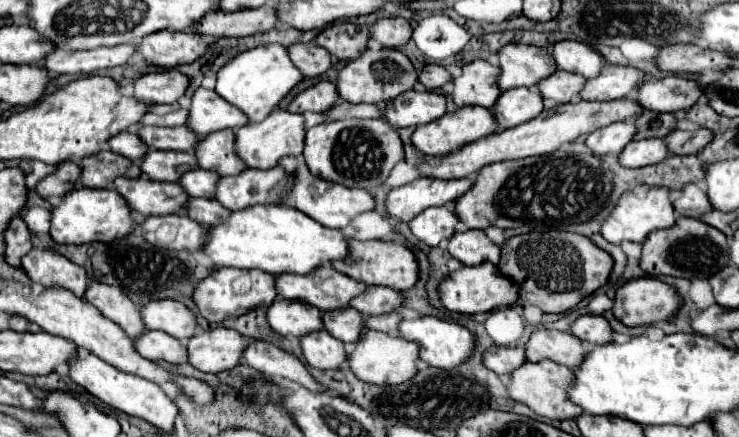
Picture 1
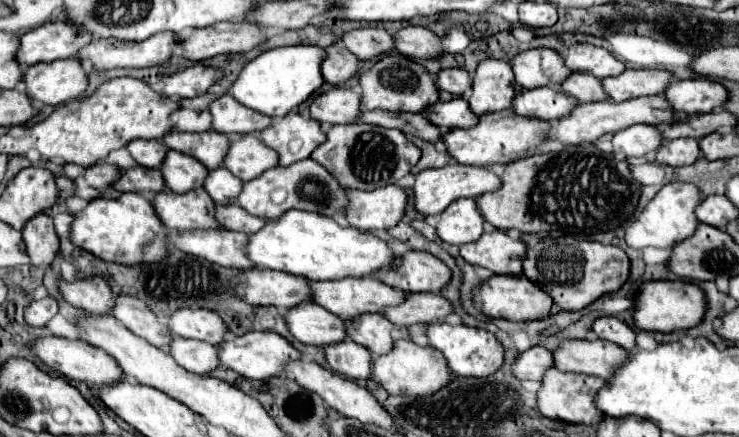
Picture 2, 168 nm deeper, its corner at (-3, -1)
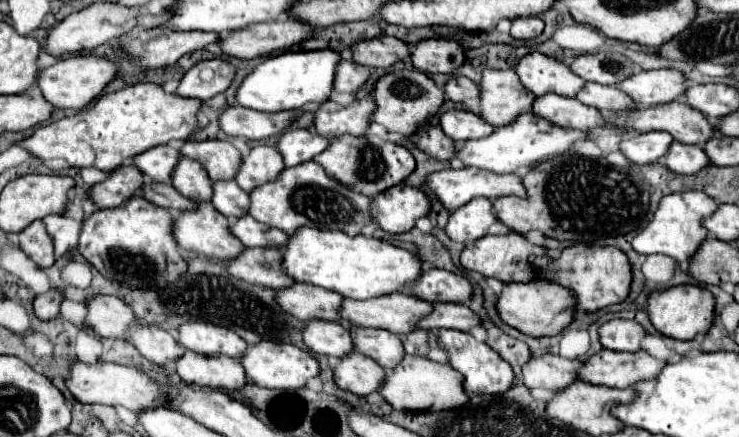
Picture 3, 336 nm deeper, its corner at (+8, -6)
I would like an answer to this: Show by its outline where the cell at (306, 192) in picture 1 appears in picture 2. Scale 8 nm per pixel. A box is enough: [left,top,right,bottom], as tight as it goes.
[347,186,407,230]

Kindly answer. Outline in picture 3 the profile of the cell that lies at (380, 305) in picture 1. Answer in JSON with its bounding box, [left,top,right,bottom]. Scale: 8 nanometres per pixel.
[418,303,480,331]

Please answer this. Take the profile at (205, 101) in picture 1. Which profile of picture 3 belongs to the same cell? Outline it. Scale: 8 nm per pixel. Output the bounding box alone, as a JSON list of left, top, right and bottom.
[220,105,292,141]

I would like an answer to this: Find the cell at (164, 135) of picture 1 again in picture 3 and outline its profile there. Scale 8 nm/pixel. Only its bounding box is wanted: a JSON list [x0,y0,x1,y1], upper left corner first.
[180,139,240,181]

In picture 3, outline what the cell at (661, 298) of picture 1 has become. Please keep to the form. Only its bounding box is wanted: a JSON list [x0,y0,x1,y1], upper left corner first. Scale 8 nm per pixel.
[646,285,714,339]

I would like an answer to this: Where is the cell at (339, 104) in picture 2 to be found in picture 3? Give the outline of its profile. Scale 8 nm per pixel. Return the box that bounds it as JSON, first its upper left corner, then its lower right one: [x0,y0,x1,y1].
[314,99,374,137]

